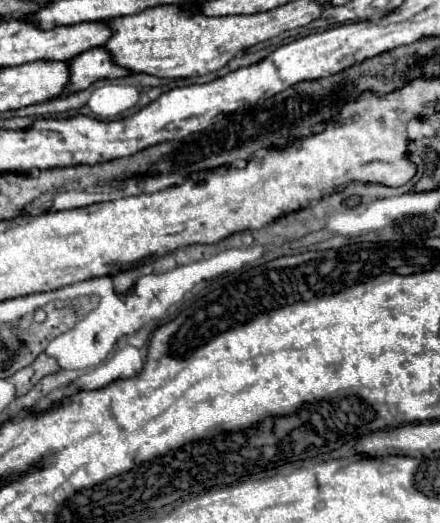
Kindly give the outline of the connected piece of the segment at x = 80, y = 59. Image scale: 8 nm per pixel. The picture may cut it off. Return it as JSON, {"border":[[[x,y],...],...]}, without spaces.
{"border":[[[95,47],[79,53],[69,61],[69,81],[59,97],[87,89],[99,79],[117,79],[129,75],[127,69],[119,67],[103,47]]]}

